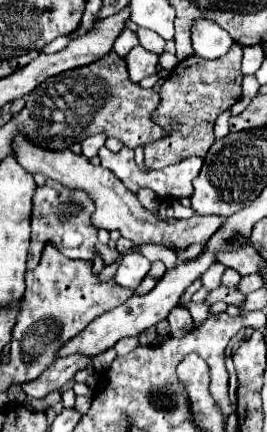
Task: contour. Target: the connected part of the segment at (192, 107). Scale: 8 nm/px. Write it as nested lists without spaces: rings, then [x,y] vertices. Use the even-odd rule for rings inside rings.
[[[233,45],[227,55],[207,61],[197,55],[191,55],[189,59],[183,59],[177,63],[177,67],[171,71],[171,75],[161,83],[159,97],[161,103],[157,105],[157,111],[153,111],[151,119],[159,123],[163,129],[169,129],[169,135],[161,141],[153,141],[145,145],[145,165],[149,169],[161,169],[173,163],[179,163],[185,157],[205,157],[209,147],[215,141],[213,125],[215,119],[227,111],[239,97],[241,97],[241,85],[243,85],[243,73],[241,73],[241,55],[243,47]]]

